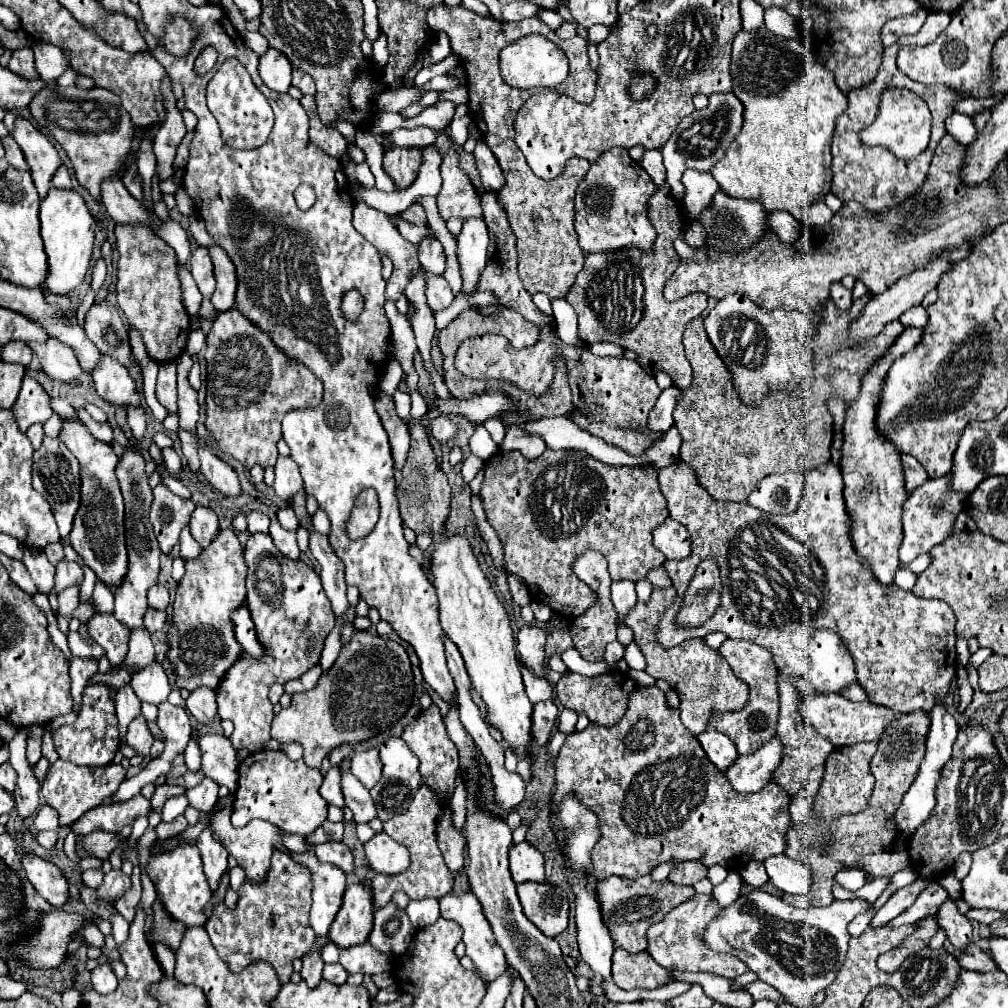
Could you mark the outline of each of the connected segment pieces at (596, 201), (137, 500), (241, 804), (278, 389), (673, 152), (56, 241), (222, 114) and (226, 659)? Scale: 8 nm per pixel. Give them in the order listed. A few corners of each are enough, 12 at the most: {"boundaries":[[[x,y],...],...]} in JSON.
{"boundaries":[[[607,150],[575,196],[585,254],[653,248],[649,174]],[[125,452],[117,480],[125,498],[129,572],[115,618],[145,628],[147,590],[159,576],[149,522],[145,460]],[[283,750],[239,766],[231,822],[309,836],[327,820],[321,770]],[[237,308],[207,334],[207,418],[245,468],[323,382]],[[715,92],[683,118],[663,164],[683,198],[687,168],[709,172],[743,128],[743,104]],[[55,186],[39,218],[49,276],[69,294],[91,264],[97,220]],[[235,58],[207,84],[223,142],[265,144],[273,110]],[[221,530],[173,602],[179,688],[215,690],[243,654],[247,600],[237,534]]]}

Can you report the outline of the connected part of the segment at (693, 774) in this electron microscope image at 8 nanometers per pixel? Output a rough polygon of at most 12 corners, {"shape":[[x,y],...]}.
{"shape":[[657,686],[557,756],[593,876],[785,852],[791,796],[739,794]]}

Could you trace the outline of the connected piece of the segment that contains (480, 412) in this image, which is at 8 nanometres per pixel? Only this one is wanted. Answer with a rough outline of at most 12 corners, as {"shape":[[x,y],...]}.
{"shape":[[481,392],[473,400],[441,400],[445,416],[459,414],[475,424],[511,410],[513,402],[499,392]]}

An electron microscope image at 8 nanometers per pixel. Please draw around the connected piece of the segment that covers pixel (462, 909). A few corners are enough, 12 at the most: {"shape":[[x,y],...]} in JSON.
{"shape":[[473,892],[441,898],[441,916],[463,928],[467,956],[489,982],[505,952]]}

